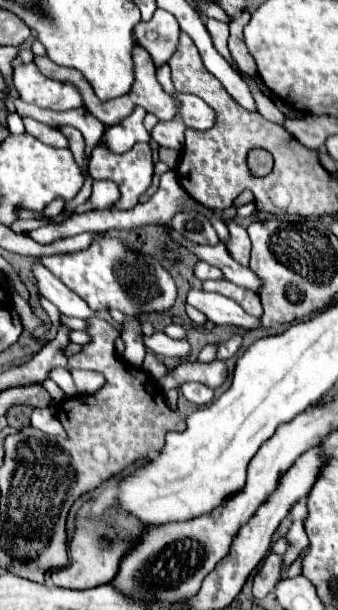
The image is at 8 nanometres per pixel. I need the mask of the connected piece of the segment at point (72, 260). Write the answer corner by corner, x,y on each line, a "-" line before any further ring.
98,236
90,248
80,250
80,252
70,252
70,254
56,254
56,256
42,256
42,264
56,276
60,278
70,290
74,290
80,298
88,302
92,310
102,310
102,308
118,308
122,310
128,320
124,322
124,342
126,350
122,358
134,366
140,368
144,362
144,342
142,342
142,332
140,332
140,314
148,314
154,310
168,310
174,304
176,298
176,284
168,270
160,266
150,256
136,254
128,250
120,240
110,240
104,236

